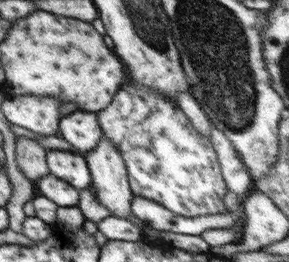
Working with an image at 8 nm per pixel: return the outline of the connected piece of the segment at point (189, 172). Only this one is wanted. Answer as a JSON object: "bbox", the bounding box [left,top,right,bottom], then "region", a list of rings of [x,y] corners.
{"bbox":[97,82,228,217],"region":[[[125,82],[108,107],[97,112],[97,119],[103,135],[124,158],[133,196],[150,199],[184,217],[227,213],[224,198],[228,189],[213,144],[194,129],[177,101]]]}

